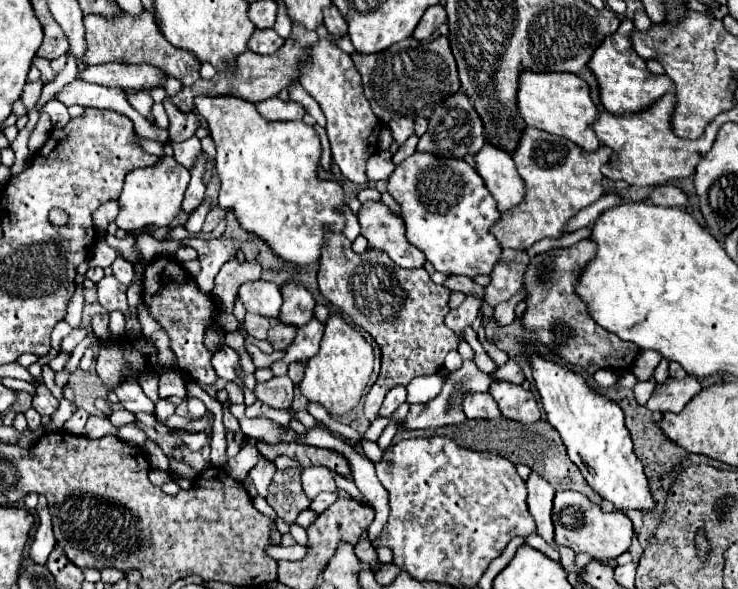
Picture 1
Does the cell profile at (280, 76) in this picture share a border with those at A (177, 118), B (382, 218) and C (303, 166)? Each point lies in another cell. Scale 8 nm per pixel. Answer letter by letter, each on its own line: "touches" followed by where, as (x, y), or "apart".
A: touches (176, 107)
B: apart
C: touches (238, 97)

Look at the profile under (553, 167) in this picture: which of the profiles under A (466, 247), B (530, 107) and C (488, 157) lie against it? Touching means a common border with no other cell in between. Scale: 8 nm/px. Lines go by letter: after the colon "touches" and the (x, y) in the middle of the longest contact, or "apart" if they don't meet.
A: touches (494, 235)
B: touches (564, 137)
C: touches (523, 184)

